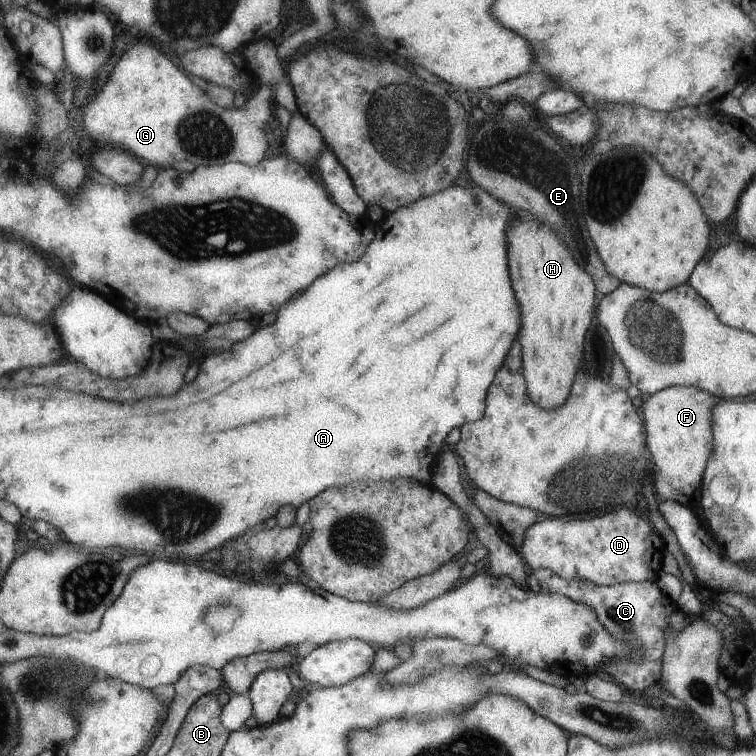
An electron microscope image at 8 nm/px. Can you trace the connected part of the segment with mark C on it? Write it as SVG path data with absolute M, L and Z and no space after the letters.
M543 568L541 570L527 570L527 578L529 582L526 582L525 586L528 589L539 588L541 594L545 592L551 592L551 594L563 594L565 598L572 600L573 602L579 602L585 604L587 608L595 610L595 614L602 626L606 628L610 634L615 636L619 642L630 643L631 646L635 646L637 652L641 652L639 660L619 660L619 662L607 662L605 666L600 670L600 674L605 677L611 678L618 684L623 684L628 689L645 689L654 683L659 682L661 677L661 656L665 652L666 648L666 627L669 622L669 616L671 612L679 610L676 603L673 602L666 594L659 590L657 582L645 581L645 582L623 582L612 585L597 585L587 580L567 580L565 578L559 578L559 575L555 574L554 571Z

